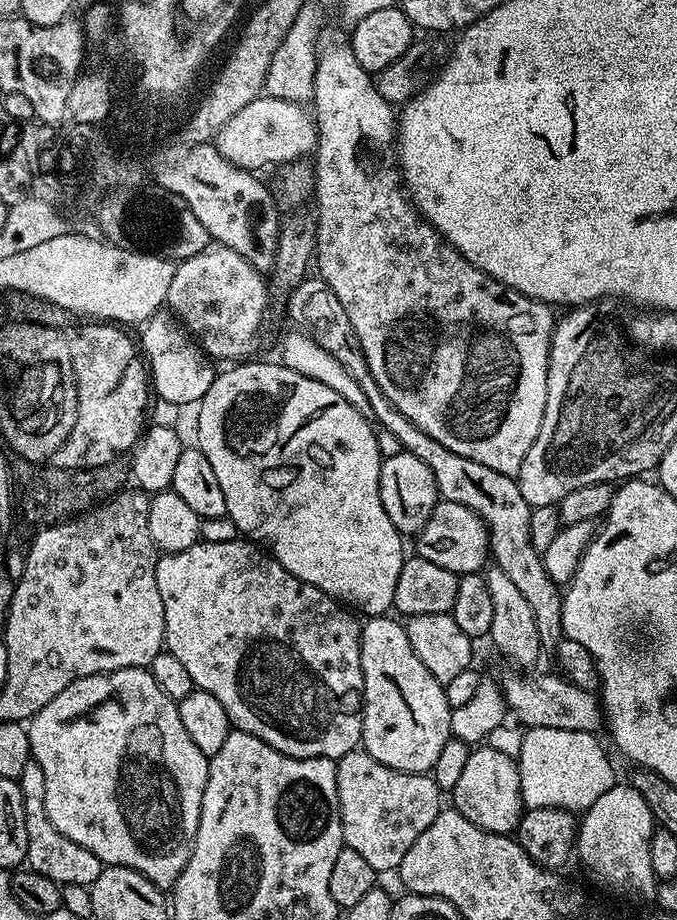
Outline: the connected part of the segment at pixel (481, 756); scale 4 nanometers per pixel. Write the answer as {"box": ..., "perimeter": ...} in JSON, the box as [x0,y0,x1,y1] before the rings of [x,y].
{"box":[450,746,525,834],"perimeter":[[[476,746],[466,758],[466,766],[458,777],[458,782],[450,789],[451,807],[462,814],[462,818],[470,818],[474,826],[487,832],[503,832],[512,834],[525,811],[524,799],[520,793],[520,765],[504,752],[496,748]]]}

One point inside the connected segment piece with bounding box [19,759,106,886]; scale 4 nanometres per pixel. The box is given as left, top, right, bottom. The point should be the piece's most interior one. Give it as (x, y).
(49, 852)

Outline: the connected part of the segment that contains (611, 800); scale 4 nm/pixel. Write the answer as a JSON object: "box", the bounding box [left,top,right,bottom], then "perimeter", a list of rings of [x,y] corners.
{"box":[575,782,658,901],"perimeter":[[[618,782],[583,813],[576,833],[575,859],[580,859],[581,866],[614,895],[651,901],[658,887],[650,864],[651,836],[657,827],[646,798],[631,783]]]}

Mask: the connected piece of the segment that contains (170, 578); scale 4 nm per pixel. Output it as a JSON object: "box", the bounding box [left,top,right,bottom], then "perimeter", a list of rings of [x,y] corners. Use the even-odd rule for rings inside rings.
{"box":[156,538,364,762],"perimeter":[[[240,538],[230,542],[201,542],[181,552],[161,555],[156,561],[156,581],[158,594],[162,594],[162,606],[166,614],[164,643],[167,651],[172,652],[174,658],[182,662],[182,666],[186,666],[196,688],[206,690],[206,694],[214,694],[214,698],[222,702],[222,710],[226,710],[233,729],[254,734],[254,738],[266,742],[274,750],[303,760],[326,758],[335,762],[348,752],[357,751],[364,734],[364,679],[360,657],[362,624],[359,619],[355,620],[357,617],[345,605],[333,600],[322,590],[318,590],[318,586],[310,586],[310,582],[302,582],[297,576],[287,572],[273,556],[268,555],[263,547]]]}

